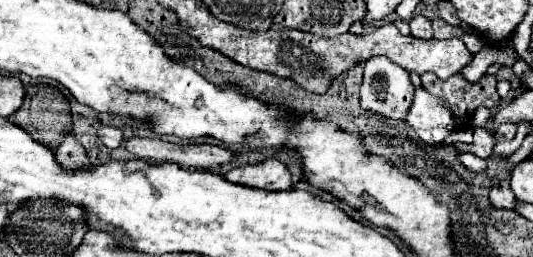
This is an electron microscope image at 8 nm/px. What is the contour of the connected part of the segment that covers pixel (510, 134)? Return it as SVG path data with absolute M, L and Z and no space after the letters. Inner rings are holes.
M503 122L495 132L497 140L511 140L515 138L515 134L517 134L517 124L511 124L511 122Z

